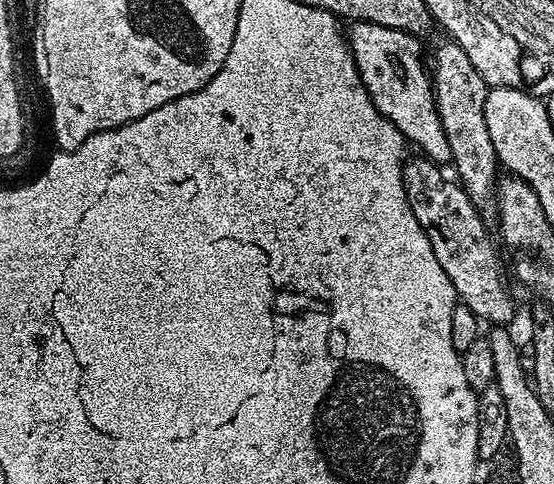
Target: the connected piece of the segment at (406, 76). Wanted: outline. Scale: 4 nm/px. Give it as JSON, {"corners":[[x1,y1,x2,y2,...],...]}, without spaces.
{"corners":[[355,20,350,23,351,31,346,31,345,37,351,48,351,55,355,61,357,72,363,81,363,87,369,92,377,112,388,118,399,131,403,133,404,139,416,146,422,157,429,158,440,164,450,163,451,152,449,140,445,140,445,128,441,128,441,116,435,107,435,88,429,66,423,63,423,50,419,47,420,39,414,34,408,34,406,30,389,28,381,24]]}

